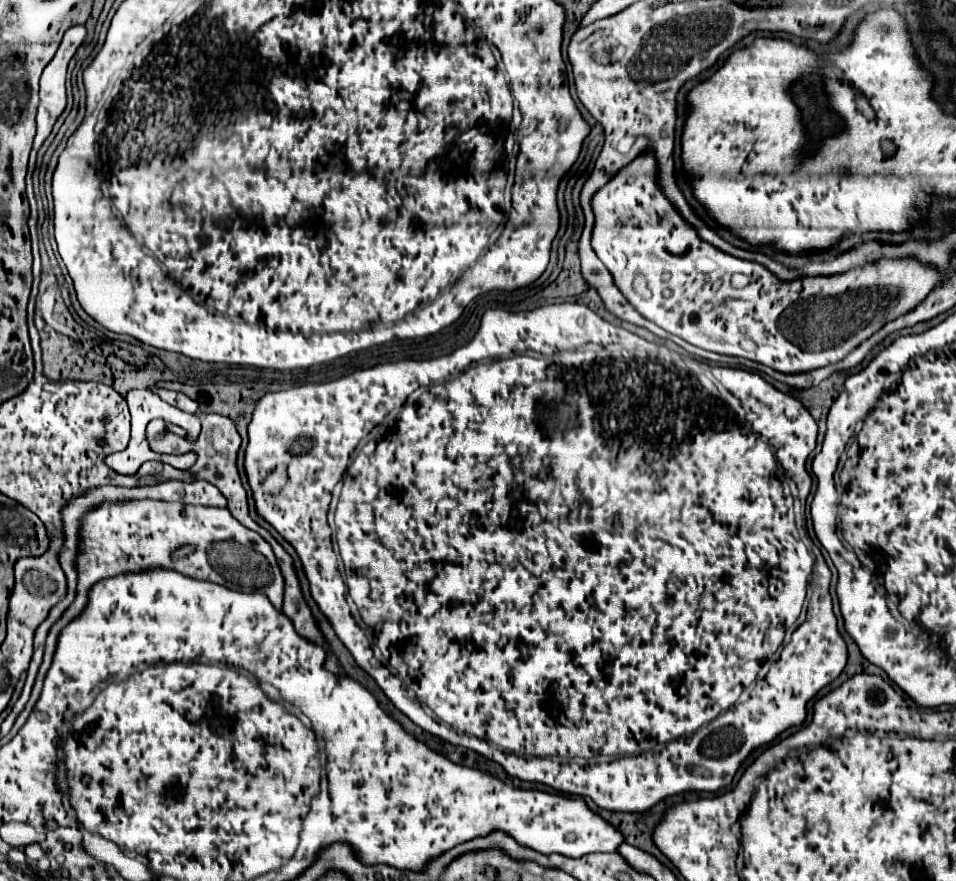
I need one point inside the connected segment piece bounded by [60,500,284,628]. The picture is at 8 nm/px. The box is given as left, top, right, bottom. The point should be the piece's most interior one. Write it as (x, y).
(206, 543)

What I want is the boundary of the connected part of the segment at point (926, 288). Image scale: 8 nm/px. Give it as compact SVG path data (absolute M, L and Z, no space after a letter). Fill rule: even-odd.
M648 148L642 152L642 156L636 156L636 160L620 168L616 176L612 176L612 180L608 180L608 184L604 184L596 196L592 196L592 248L612 274L618 290L644 318L698 348L726 356L742 356L784 374L810 372L812 368L824 368L844 360L844 356L868 340L868 336L876 334L888 322L904 316L906 312L912 312L912 308L916 308L916 304L920 304L920 300L932 292L932 284L940 280L940 272L924 268L924 264L912 256L878 258L844 274L780 280L764 266L752 260L734 258L704 242L698 236L698 230L684 222L680 212L664 196L658 182L658 172L656 154L652 148ZM732 278L748 278L748 284L734 286Z

